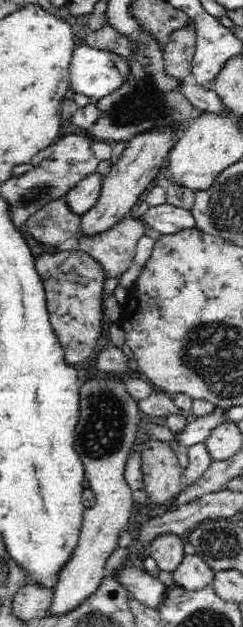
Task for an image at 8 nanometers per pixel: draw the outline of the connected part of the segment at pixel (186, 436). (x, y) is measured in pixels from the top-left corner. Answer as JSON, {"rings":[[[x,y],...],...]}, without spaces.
{"rings":[[[217,408],[213,414],[204,416],[203,418],[191,418],[186,428],[182,432],[176,433],[175,441],[169,443],[169,445],[177,450],[179,447],[187,448],[192,446],[192,444],[205,442],[206,438],[210,436],[211,431],[226,421],[226,411]]]}

